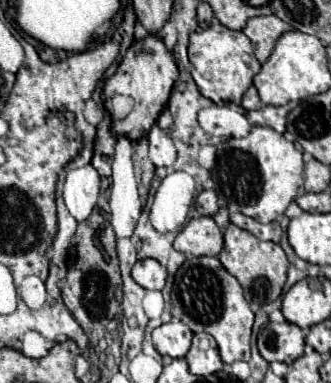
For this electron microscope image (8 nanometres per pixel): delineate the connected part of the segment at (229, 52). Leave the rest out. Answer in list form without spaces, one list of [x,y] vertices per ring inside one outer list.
[[[214,21],[208,29],[190,35],[188,57],[192,64],[192,77],[200,93],[214,103],[240,103],[242,95],[252,85],[252,79],[260,73],[260,63],[254,57],[250,39],[242,31],[232,31],[218,21]]]

